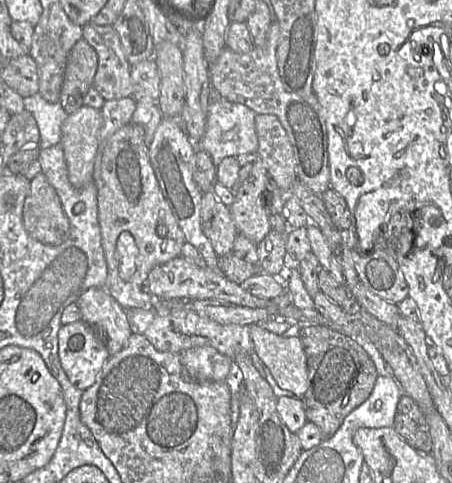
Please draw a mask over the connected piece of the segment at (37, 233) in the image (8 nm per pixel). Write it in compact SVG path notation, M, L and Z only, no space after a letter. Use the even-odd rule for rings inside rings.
M42 173L30 180L30 191L23 205L23 224L30 236L47 245L58 246L68 238L69 220Z

